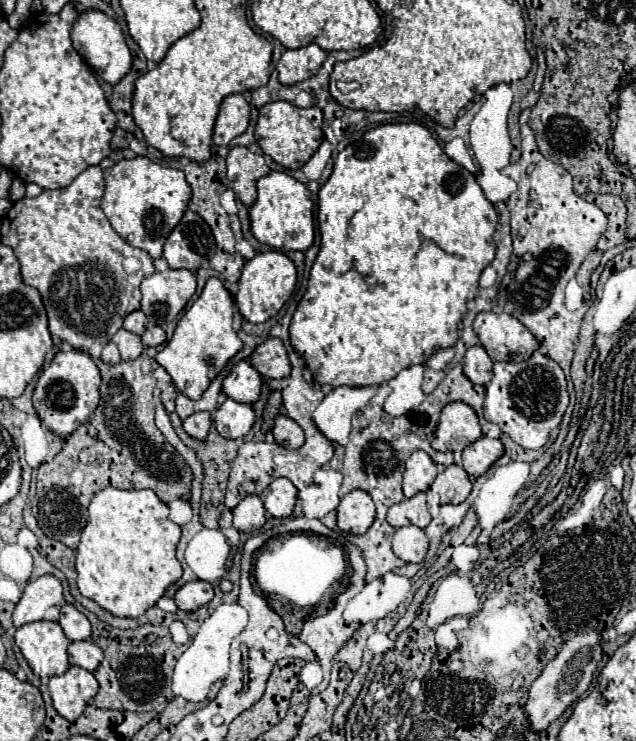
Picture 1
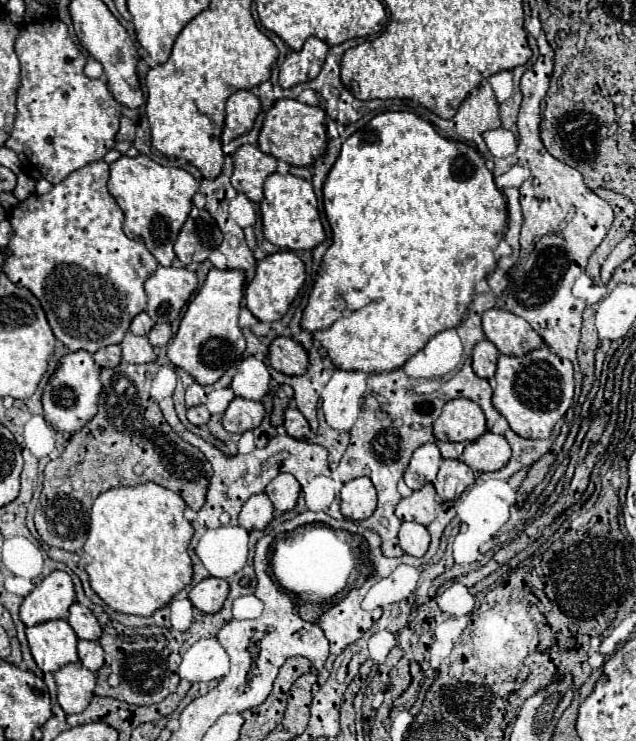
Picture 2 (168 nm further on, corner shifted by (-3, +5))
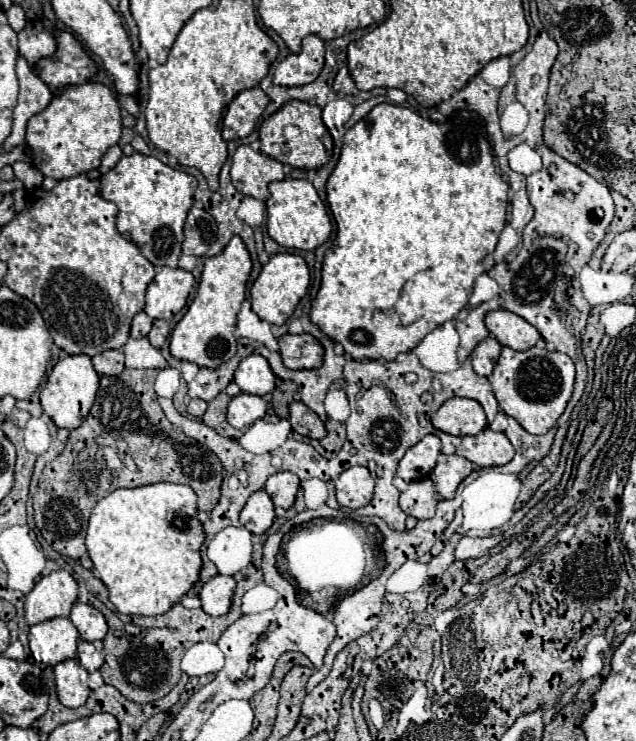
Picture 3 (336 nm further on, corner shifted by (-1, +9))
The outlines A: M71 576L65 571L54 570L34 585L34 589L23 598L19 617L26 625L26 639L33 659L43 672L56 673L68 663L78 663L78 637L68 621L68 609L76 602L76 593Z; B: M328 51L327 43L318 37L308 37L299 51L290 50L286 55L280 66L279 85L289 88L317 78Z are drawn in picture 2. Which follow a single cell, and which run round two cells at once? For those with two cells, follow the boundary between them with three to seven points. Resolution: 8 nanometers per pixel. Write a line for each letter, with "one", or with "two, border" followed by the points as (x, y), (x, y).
A: two, border (65, 620), (61, 618), (45, 620), (26, 627)
B: one

